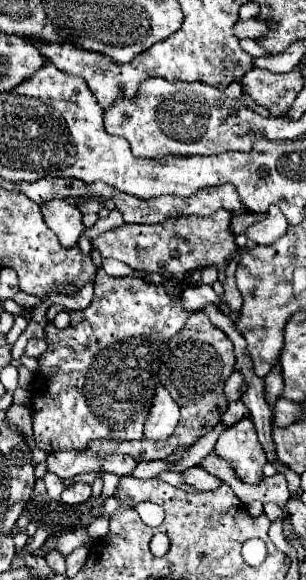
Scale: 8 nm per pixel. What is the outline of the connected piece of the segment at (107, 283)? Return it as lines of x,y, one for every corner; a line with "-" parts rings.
102,270
96,272
96,288
94,288
94,298
90,302
88,308
84,310
66,310
64,306
50,306
48,312
46,312
46,318
48,320
54,320
54,316
58,312
68,312
72,322
68,328
60,330
54,326
54,322
48,322
46,324
46,336
48,336
48,342
50,344
56,344
54,350
46,350
38,362
40,362
40,368
38,368
38,374
34,376
34,384
32,384
32,392
38,392
38,394
32,394
32,408
34,408
34,442
40,450
44,450
46,454
52,454
52,452
62,452
62,450
84,450
88,446
90,440
140,440
144,438
144,422
146,422
146,414
150,412
150,402
154,400
154,390
158,388
160,384
160,354
164,350
168,350
168,342
174,334
178,334
178,330
182,330
182,326
186,324
186,318
190,318
190,310
186,310
182,306
182,298
172,298
164,286
154,286
154,284
148,284
144,282
142,278
136,278
136,276
126,276
126,278
110,278
106,276

